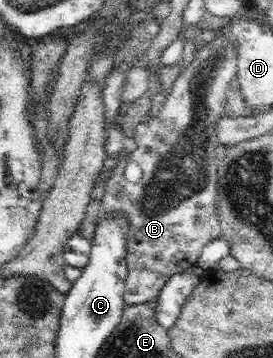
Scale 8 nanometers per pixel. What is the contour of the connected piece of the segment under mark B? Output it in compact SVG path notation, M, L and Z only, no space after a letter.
M219 27L215 35L208 38L207 45L203 45L201 49L197 50L194 55L194 60L178 75L173 82L171 91L169 91L166 97L163 107L161 107L157 116L146 119L144 122L139 123L134 128L134 140L137 147L134 152L131 152L127 157L123 158L118 165L112 169L109 179L106 182L106 191L103 195L103 199L100 201L90 201L90 205L86 209L85 219L78 230L83 238L89 242L92 241L95 236L97 220L101 220L106 216L113 216L113 213L118 213L121 218L125 216L127 222L129 222L129 237L127 237L125 261L127 262L128 274L125 281L124 290L124 306L131 306L136 304L143 304L155 300L159 293L163 290L164 285L173 277L176 273L183 273L186 269L195 266L198 263L198 259L205 248L207 243L214 241L221 236L222 230L220 227L219 218L217 218L217 195L218 195L218 165L220 163L217 155L216 148L220 144L216 134L216 127L218 119L224 115L224 105L226 102L226 95L228 89L237 80L236 71L238 68L238 48L237 43L228 41L226 35L224 35L224 29Z

